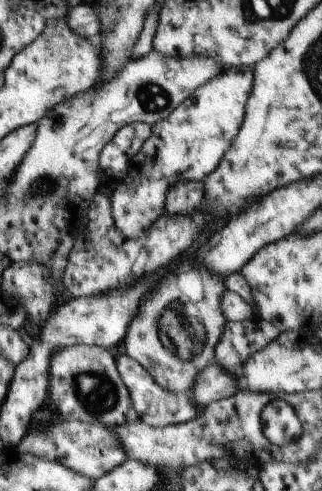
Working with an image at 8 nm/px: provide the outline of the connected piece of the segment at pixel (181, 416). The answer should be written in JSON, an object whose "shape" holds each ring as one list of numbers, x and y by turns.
{"shape":[[119,355,114,362,121,381,129,392,133,409,137,412,138,419,144,424,154,428,160,428,169,424,180,424,187,420,192,420,200,412,192,400,191,392,174,394,163,389,153,381,153,378,141,367,141,364,137,363,133,358]]}

